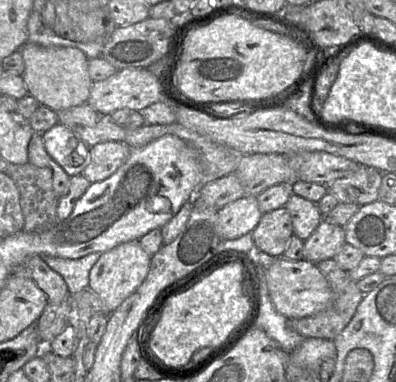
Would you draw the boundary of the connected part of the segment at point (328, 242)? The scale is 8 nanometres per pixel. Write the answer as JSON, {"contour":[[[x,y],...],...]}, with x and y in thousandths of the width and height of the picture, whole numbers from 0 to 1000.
{"contour":[[[811,579],[770,628],[768,675],[788,688],[843,675],[874,636],[871,594]]]}

